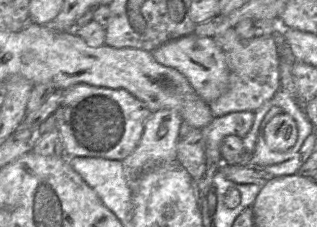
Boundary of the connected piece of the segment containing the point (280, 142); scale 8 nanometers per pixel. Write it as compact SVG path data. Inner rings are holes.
M280 113L265 125L262 136L270 150L285 152L297 141L296 122L289 114Z

